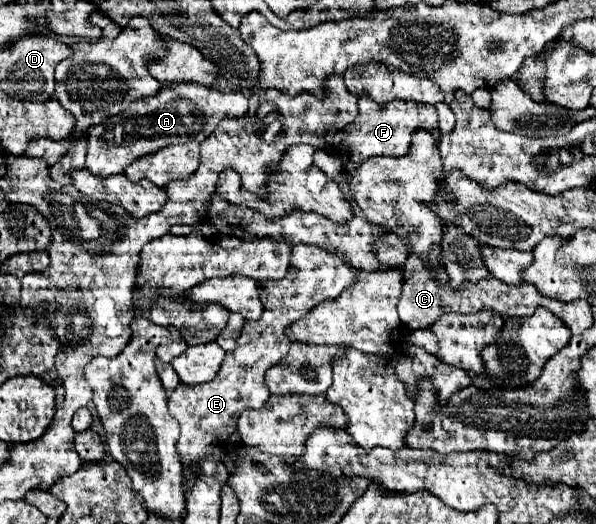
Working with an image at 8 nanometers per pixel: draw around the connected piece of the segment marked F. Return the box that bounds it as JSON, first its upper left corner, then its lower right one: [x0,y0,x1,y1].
[331,95,439,171]

